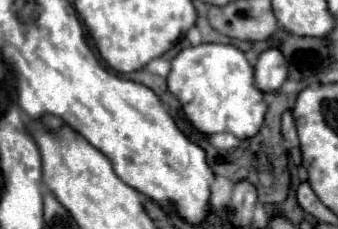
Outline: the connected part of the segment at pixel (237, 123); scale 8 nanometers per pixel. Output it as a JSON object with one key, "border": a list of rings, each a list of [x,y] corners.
{"border":[[[202,43],[182,49],[172,59],[168,91],[180,101],[188,121],[206,135],[232,133],[238,139],[248,139],[258,133],[266,115],[264,93],[254,85],[254,71],[234,45]]]}

